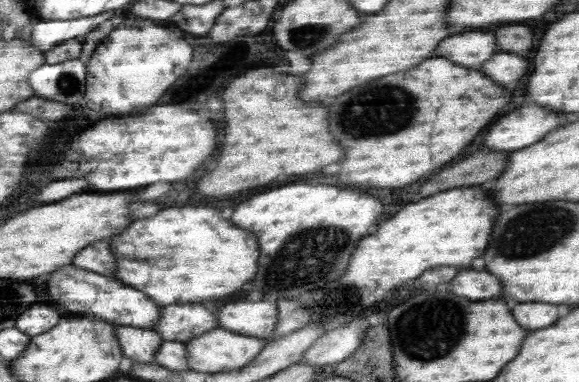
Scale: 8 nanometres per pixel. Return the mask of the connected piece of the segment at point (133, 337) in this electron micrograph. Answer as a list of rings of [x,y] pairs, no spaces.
[[[118,325],[119,343],[127,358],[141,363],[156,362],[163,338],[153,329]]]

